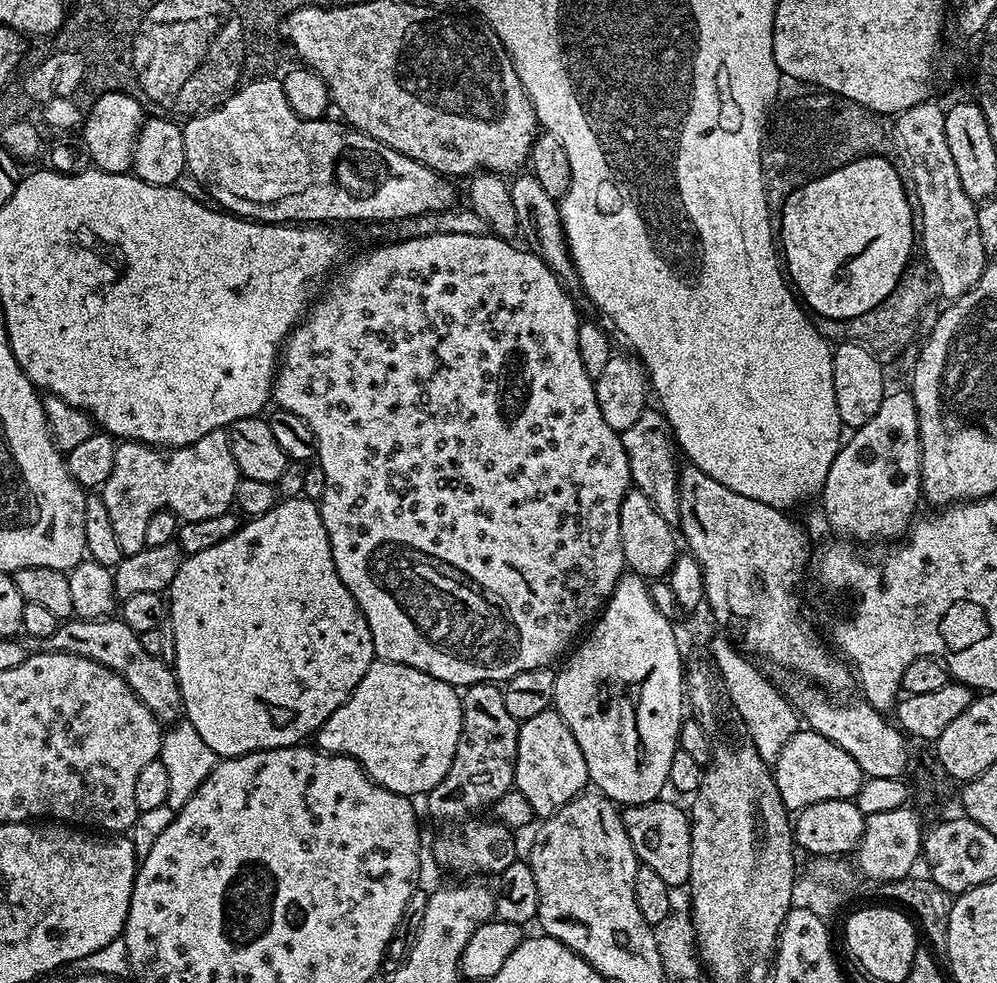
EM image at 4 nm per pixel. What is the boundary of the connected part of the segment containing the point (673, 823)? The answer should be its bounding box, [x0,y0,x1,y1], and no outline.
[623,798,692,886]

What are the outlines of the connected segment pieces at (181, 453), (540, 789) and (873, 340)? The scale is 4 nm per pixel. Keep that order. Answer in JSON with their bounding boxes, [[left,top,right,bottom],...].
[[98,428,241,556],[514,710,590,818],[814,280,930,362]]

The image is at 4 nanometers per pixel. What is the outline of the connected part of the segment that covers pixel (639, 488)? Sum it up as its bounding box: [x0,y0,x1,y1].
[620,410,680,525]

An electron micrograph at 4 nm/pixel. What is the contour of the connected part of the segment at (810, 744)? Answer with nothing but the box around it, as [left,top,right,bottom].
[774,730,866,814]

